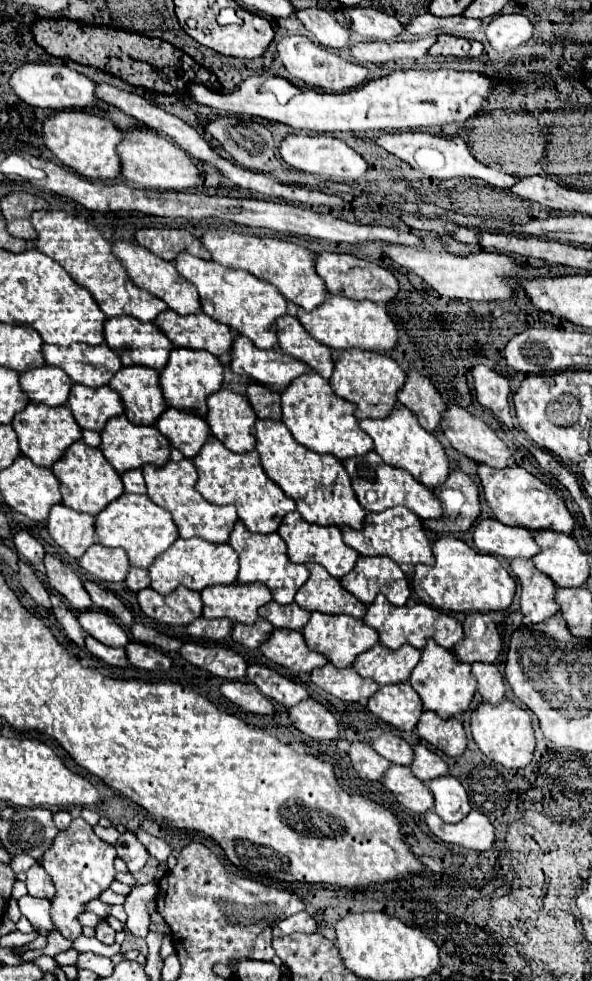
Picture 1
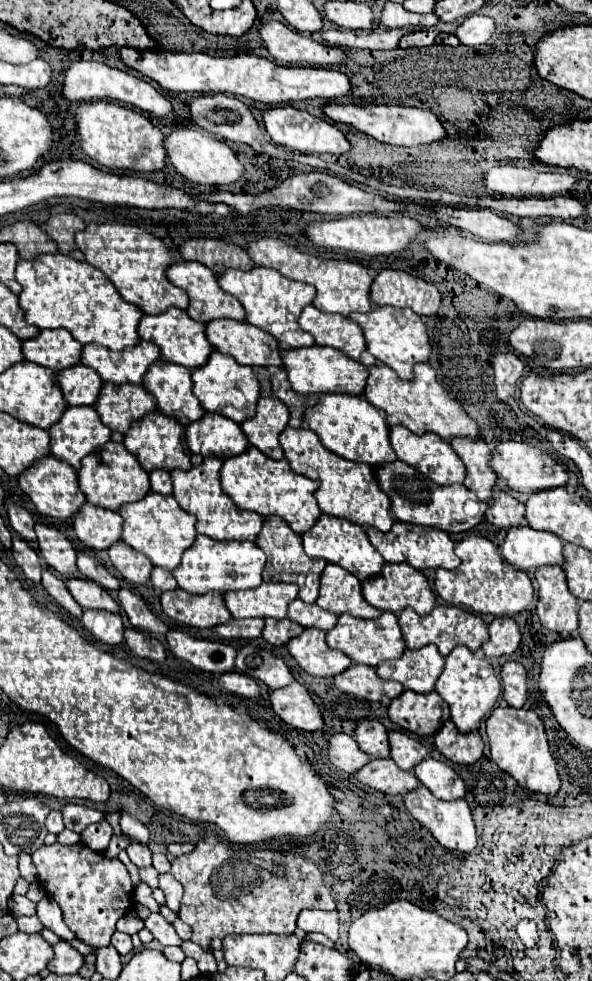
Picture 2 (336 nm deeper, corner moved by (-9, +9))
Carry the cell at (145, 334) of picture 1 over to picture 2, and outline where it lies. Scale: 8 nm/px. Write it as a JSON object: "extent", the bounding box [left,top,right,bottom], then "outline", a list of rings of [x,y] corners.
{"extent":[138,307,214,369],"outline":[[[170,307],[168,311],[164,311],[160,315],[144,315],[140,319],[140,325],[138,325],[140,339],[156,343],[160,347],[164,361],[178,363],[178,365],[184,365],[184,367],[192,367],[192,369],[206,365],[210,353],[214,351],[214,347],[208,343],[204,331],[206,331],[204,323],[194,321],[192,317],[188,317],[186,311],[182,311],[178,307]]]}

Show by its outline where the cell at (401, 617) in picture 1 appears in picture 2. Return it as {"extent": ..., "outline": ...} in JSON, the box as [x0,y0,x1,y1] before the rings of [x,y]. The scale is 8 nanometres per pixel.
{"extent":[398,605,488,657],"outline":[[[438,605],[432,613],[424,615],[424,617],[412,613],[412,609],[404,609],[404,613],[400,613],[398,621],[400,621],[400,627],[402,627],[404,641],[406,641],[408,649],[420,649],[420,647],[432,643],[446,657],[458,645],[464,645],[474,653],[474,651],[480,649],[480,645],[484,641],[488,641],[486,623],[478,615],[474,615],[472,611],[466,611],[462,607],[454,607],[454,605]]]}

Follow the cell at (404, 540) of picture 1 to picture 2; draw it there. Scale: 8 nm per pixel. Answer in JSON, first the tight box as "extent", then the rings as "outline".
{"extent":[366,521,460,569],"outline":[[[396,521],[390,529],[390,533],[380,533],[374,527],[366,529],[370,543],[376,547],[376,551],[384,557],[386,563],[408,563],[416,569],[456,569],[460,565],[460,559],[454,553],[454,543],[444,531],[436,529],[420,529],[420,525],[404,525],[404,521]]]}

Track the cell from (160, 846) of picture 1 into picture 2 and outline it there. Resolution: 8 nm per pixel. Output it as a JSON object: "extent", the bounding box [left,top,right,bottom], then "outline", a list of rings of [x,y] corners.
{"extent":[120,815,150,843],"outline":[[[122,815],[122,817],[120,817],[120,829],[122,829],[124,835],[134,837],[134,839],[138,839],[140,843],[148,843],[148,841],[150,841],[148,829],[146,829],[136,817],[132,817],[132,815]]]}

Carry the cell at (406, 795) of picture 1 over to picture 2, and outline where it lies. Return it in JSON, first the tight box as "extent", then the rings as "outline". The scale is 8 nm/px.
{"extent":[356,759,418,795],"outline":[[[372,759],[360,771],[356,771],[356,777],[372,789],[392,795],[404,795],[418,787],[416,775],[402,771],[392,759]]]}

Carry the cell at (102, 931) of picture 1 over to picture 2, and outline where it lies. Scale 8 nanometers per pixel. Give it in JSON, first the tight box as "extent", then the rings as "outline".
{"extent":[112,933,132,955],"outline":[[[114,933],[112,935],[112,945],[118,949],[118,953],[120,955],[128,955],[130,951],[132,951],[132,939],[130,939],[130,935],[126,935],[126,933]]]}

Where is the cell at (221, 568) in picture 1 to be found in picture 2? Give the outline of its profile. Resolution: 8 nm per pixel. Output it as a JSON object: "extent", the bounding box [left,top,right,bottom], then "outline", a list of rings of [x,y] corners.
{"extent":[172,535,266,595],"outline":[[[198,535],[192,549],[184,553],[182,563],[172,573],[178,581],[178,587],[192,595],[204,595],[210,591],[228,593],[240,589],[256,589],[262,583],[264,565],[266,555],[252,541],[212,541],[210,537]]]}

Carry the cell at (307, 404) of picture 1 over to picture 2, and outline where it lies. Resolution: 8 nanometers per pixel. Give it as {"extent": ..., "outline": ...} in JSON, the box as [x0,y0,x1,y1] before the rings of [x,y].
{"extent":[304,393,396,467],"outline":[[[324,393],[324,395],[320,395],[320,399],[314,407],[306,409],[304,421],[320,437],[320,441],[324,443],[326,449],[330,449],[332,453],[336,453],[344,459],[368,463],[374,467],[396,461],[396,453],[392,451],[390,441],[388,441],[390,429],[386,425],[384,413],[380,409],[376,409],[374,405],[370,405],[364,397]]]}

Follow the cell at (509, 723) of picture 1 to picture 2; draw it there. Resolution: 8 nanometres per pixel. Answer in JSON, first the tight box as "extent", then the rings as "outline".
{"extent":[486,707,562,797],"outline":[[[498,707],[486,719],[486,735],[490,743],[492,761],[512,775],[520,787],[544,793],[548,797],[556,797],[562,781],[556,769],[556,761],[548,747],[548,737],[544,733],[544,725],[534,711],[514,709],[514,707]]]}

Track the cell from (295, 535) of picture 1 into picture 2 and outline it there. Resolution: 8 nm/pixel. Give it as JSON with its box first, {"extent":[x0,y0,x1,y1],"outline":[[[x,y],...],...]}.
{"extent":[302,515,384,581],"outline":[[[322,515],[320,521],[302,535],[302,539],[304,539],[304,551],[308,557],[326,559],[328,563],[336,563],[342,569],[356,575],[360,581],[366,581],[378,575],[380,569],[384,567],[384,559],[380,557],[376,549],[372,549],[372,543],[368,541],[366,531],[348,519],[336,519],[330,515]]]}

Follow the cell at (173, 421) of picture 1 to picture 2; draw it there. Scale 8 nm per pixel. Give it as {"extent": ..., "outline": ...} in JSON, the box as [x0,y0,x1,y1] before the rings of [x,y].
{"extent":[186,413,250,459],"outline":[[[206,413],[200,421],[188,425],[186,441],[192,453],[220,459],[240,455],[250,447],[240,425],[228,421],[228,417],[216,417],[214,413]]]}

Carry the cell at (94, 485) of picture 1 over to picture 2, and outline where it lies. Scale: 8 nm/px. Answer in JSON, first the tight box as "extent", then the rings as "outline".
{"extent":[78,441,150,511],"outline":[[[108,441],[100,449],[84,457],[82,469],[78,471],[78,483],[88,503],[110,511],[118,511],[124,503],[140,501],[150,493],[148,473],[142,469],[138,459],[122,443],[114,443],[114,441]]]}

